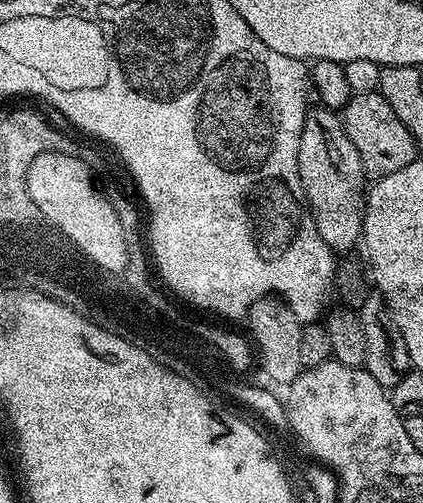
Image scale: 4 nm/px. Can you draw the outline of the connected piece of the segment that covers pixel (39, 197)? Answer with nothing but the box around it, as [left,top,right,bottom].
[26,150,127,271]

